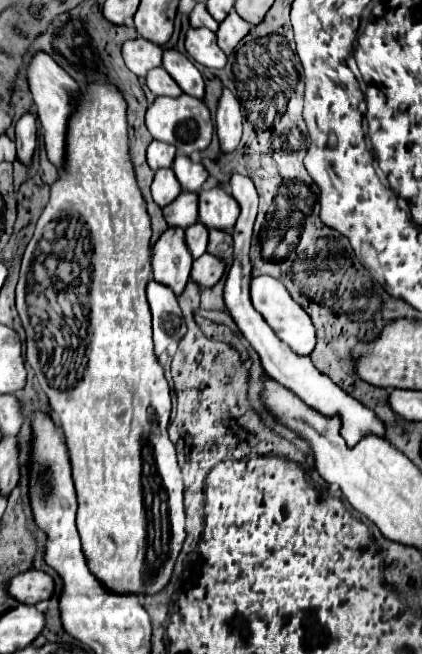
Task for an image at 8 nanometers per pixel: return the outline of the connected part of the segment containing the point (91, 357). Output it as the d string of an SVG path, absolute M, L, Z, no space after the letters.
M109 84L81 86L81 90L83 98L69 122L65 172L51 186L51 200L39 218L37 234L43 232L53 218L69 212L69 208L79 214L79 220L91 232L93 284L89 286L89 348L85 348L79 366L63 366L73 362L69 358L41 358L41 350L37 348L27 350L27 362L37 372L39 384L65 432L79 502L77 528L89 570L115 594L157 594L173 576L175 560L187 532L181 468L177 464L175 444L167 434L171 394L153 350L151 312L145 298L145 286L151 278L151 220L141 190L137 188L133 166L129 164L125 100L121 100L117 88L109 88Z

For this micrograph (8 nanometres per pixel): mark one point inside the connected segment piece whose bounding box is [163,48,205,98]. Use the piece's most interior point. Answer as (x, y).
(178, 65)

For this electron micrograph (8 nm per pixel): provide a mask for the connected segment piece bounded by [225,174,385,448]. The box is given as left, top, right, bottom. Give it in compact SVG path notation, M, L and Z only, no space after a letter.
M233 174L229 180L229 188L233 198L239 202L241 206L241 214L237 218L237 224L233 228L233 246L235 246L235 262L227 274L227 284L225 284L225 306L231 312L233 320L237 322L241 334L249 340L249 344L257 350L257 354L261 356L261 364L267 370L267 374L277 380L281 386L285 386L287 390L291 390L295 396L299 396L309 408L317 410L323 416L337 416L341 420L341 436L347 440L349 448L353 448L359 440L363 440L365 436L377 436L377 438L385 438L385 422L367 406L363 406L359 400L355 400L353 396L349 396L345 390L341 390L329 376L321 374L309 356L299 356L295 354L289 346L285 346L285 342L281 342L273 330L269 328L269 324L263 320L261 314L255 312L251 298L249 298L249 282L251 282L251 262L249 262L249 246L251 246L251 232L253 232L253 222L257 216L257 204L259 204L259 196L255 190L255 184L249 176L243 174Z

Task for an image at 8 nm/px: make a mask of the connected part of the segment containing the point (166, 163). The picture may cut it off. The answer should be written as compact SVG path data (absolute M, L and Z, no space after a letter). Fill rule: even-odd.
M153 140L147 148L147 162L149 162L151 170L169 168L173 164L173 158L175 158L175 148L167 142Z

